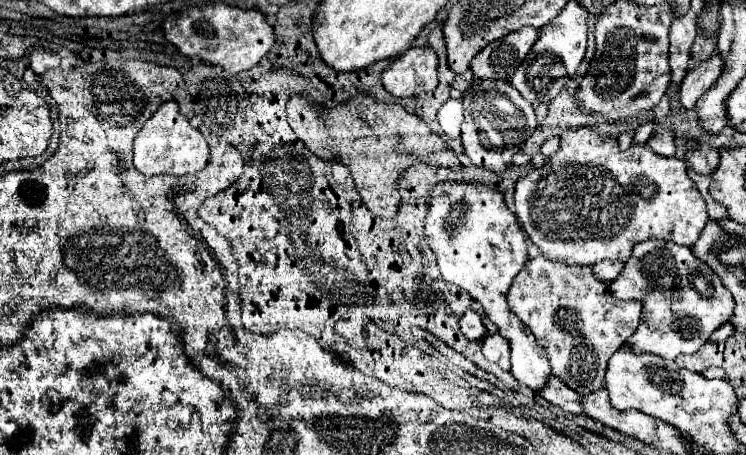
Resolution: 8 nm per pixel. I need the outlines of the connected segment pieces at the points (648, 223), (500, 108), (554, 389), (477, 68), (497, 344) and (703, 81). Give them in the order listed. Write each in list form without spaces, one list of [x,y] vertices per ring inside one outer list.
[[[578,128],[578,130],[566,130],[562,140],[560,140],[560,150],[556,152],[556,156],[552,156],[548,160],[548,164],[540,170],[530,170],[526,176],[522,176],[518,182],[516,182],[516,190],[514,190],[514,206],[516,206],[516,218],[518,222],[522,224],[524,232],[528,234],[528,238],[542,250],[542,254],[552,260],[552,262],[562,262],[562,264],[574,264],[574,266],[592,266],[596,262],[602,262],[602,260],[620,260],[620,262],[626,262],[632,254],[632,248],[638,244],[638,242],[644,242],[644,240],[670,240],[670,242],[676,242],[676,244],[682,244],[682,246],[688,246],[692,248],[694,242],[698,240],[702,228],[706,226],[708,222],[708,214],[706,214],[706,202],[702,200],[696,184],[688,178],[686,174],[686,164],[678,158],[662,158],[658,156],[656,152],[652,152],[650,146],[630,146],[626,152],[618,150],[618,140],[614,138],[600,138],[594,130],[590,128]]]
[[[512,88],[506,94],[468,96],[464,98],[462,146],[474,166],[482,166],[494,174],[502,174],[512,166],[512,156],[536,130],[534,108]]]
[[[552,376],[552,378],[548,380],[548,384],[544,386],[542,396],[544,396],[550,404],[562,408],[564,412],[570,412],[570,414],[574,414],[574,416],[586,416],[586,412],[584,412],[584,408],[582,408],[582,396],[580,396],[578,392],[574,392],[572,388],[568,388],[568,386],[566,386],[560,378],[556,378],[556,376]]]
[[[522,28],[488,44],[474,56],[470,70],[478,80],[504,80],[512,78],[512,72],[522,64],[532,44],[538,40],[538,28]]]
[[[488,334],[482,340],[482,354],[486,360],[496,362],[502,370],[510,370],[510,360],[508,360],[508,342],[500,334]]]
[[[714,56],[706,62],[698,62],[696,66],[690,66],[690,70],[686,72],[686,76],[680,84],[680,92],[678,92],[680,102],[686,110],[692,110],[696,100],[708,88],[712,88],[712,84],[720,76],[720,68],[722,68],[722,56]]]

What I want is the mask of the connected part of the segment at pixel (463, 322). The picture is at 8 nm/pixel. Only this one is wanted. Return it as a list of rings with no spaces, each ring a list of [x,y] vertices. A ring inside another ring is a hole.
[[[472,308],[460,318],[460,328],[462,328],[462,334],[474,342],[482,340],[488,334],[488,330],[482,324],[482,316],[478,312],[474,312]]]

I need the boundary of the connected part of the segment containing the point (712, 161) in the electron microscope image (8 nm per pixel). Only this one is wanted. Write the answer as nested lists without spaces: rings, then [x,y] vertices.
[[[702,144],[702,148],[688,152],[686,160],[694,168],[694,172],[712,174],[716,170],[716,166],[720,164],[720,154],[710,144]]]

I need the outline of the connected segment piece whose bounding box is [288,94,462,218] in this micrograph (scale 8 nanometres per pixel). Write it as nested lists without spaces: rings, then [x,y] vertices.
[[[358,94],[348,104],[332,110],[322,110],[300,96],[292,96],[288,102],[288,124],[312,154],[348,166],[366,208],[380,218],[394,218],[398,214],[398,180],[414,160],[430,166],[462,168],[456,152],[424,120],[398,104],[376,102],[372,96]]]

